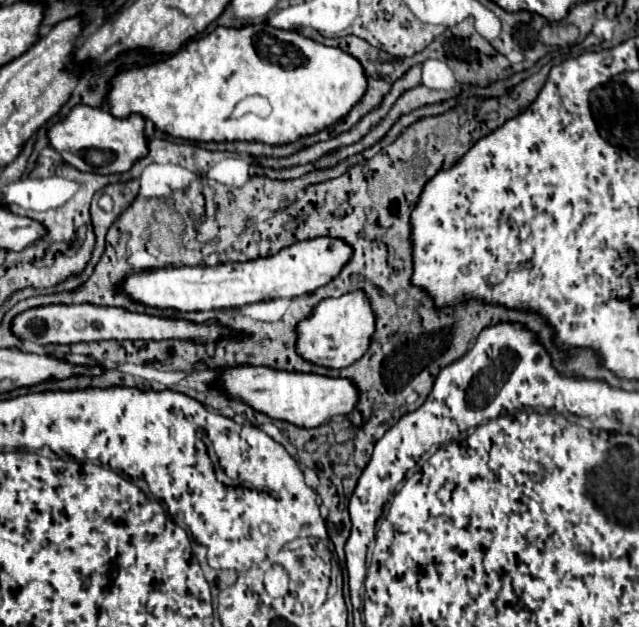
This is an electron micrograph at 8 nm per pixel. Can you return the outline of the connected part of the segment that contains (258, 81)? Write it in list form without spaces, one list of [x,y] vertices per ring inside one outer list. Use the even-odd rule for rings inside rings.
[[[254,24],[246,28],[222,28],[218,26],[204,38],[190,40],[180,52],[160,60],[152,66],[134,66],[122,70],[112,80],[112,92],[108,96],[110,112],[116,118],[128,118],[130,114],[142,114],[152,120],[162,132],[192,140],[192,142],[262,142],[270,146],[290,144],[304,136],[318,134],[334,126],[348,116],[348,110],[364,96],[368,80],[364,68],[356,58],[344,54],[340,48],[324,46],[306,38],[294,30],[278,30],[270,24]],[[248,96],[264,96],[272,112],[266,118],[232,118],[234,108]]]

